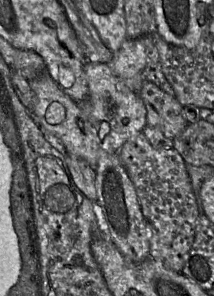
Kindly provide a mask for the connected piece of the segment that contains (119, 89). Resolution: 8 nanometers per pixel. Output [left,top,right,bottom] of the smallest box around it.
[32,34,157,168]

